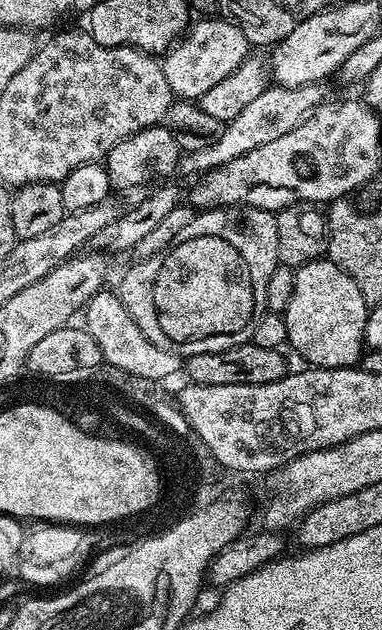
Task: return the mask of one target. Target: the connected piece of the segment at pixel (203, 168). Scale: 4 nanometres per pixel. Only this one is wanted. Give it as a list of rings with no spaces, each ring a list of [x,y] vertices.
[[[320,84],[302,87],[269,85],[268,89],[262,92],[262,96],[249,103],[244,111],[239,112],[234,120],[221,129],[221,134],[214,144],[183,153],[177,166],[179,173],[192,174],[191,176],[207,173],[248,151],[253,151],[255,147],[270,144],[270,140],[278,140],[278,136],[286,136],[286,132],[298,128],[298,124],[306,121],[318,107],[325,105],[326,97],[324,98],[322,87],[324,86]]]

